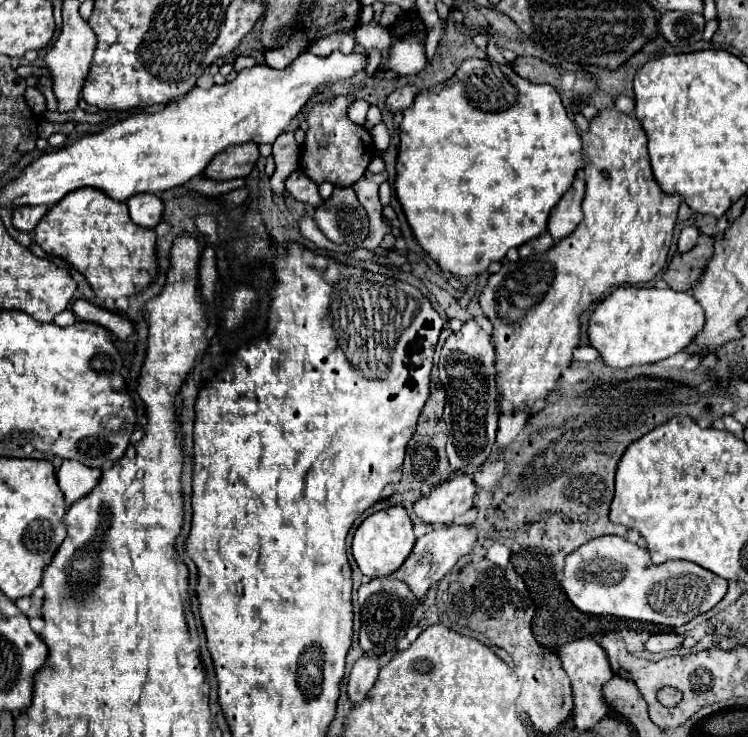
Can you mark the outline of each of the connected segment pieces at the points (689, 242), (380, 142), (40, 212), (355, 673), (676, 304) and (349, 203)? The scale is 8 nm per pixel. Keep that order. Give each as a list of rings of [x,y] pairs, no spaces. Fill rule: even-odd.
[[[684,227],[680,237],[678,237],[678,251],[690,251],[696,245],[698,239],[698,229],[696,227]]]
[[[378,123],[378,125],[370,131],[370,135],[372,135],[372,139],[374,139],[376,149],[380,149],[380,151],[388,149],[388,145],[390,145],[390,133],[388,133],[386,123]]]
[[[18,207],[14,209],[14,215],[12,215],[12,225],[18,229],[18,231],[24,231],[24,233],[30,233],[36,223],[44,217],[44,213],[48,211],[48,207]]]
[[[364,655],[354,663],[348,677],[348,697],[352,705],[360,703],[366,697],[368,689],[376,683],[378,673],[380,673],[380,659],[376,657]]]
[[[618,287],[588,319],[588,341],[610,367],[630,367],[658,363],[676,355],[704,327],[704,309],[690,293],[670,291],[668,287]]]
[[[334,187],[334,193],[314,209],[314,221],[334,243],[356,245],[368,235],[368,215],[352,187]]]

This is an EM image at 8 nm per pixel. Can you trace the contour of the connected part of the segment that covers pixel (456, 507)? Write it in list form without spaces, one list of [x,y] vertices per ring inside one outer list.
[[[468,475],[454,477],[448,483],[438,483],[428,495],[414,503],[414,513],[424,523],[452,523],[474,505],[476,485]]]

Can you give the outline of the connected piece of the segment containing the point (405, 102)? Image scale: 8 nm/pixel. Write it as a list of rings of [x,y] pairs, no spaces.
[[[410,85],[400,87],[400,89],[396,89],[394,93],[390,93],[388,99],[386,99],[388,111],[392,111],[392,113],[402,113],[402,111],[406,111],[408,107],[412,107],[414,93],[416,93],[416,87],[410,87]]]

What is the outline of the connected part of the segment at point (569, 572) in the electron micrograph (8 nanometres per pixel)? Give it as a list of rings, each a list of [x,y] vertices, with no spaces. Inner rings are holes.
[[[616,535],[592,539],[570,553],[560,583],[574,607],[584,613],[618,615],[664,627],[684,625],[696,615],[710,611],[728,589],[728,581],[692,561],[652,565],[648,549]]]

